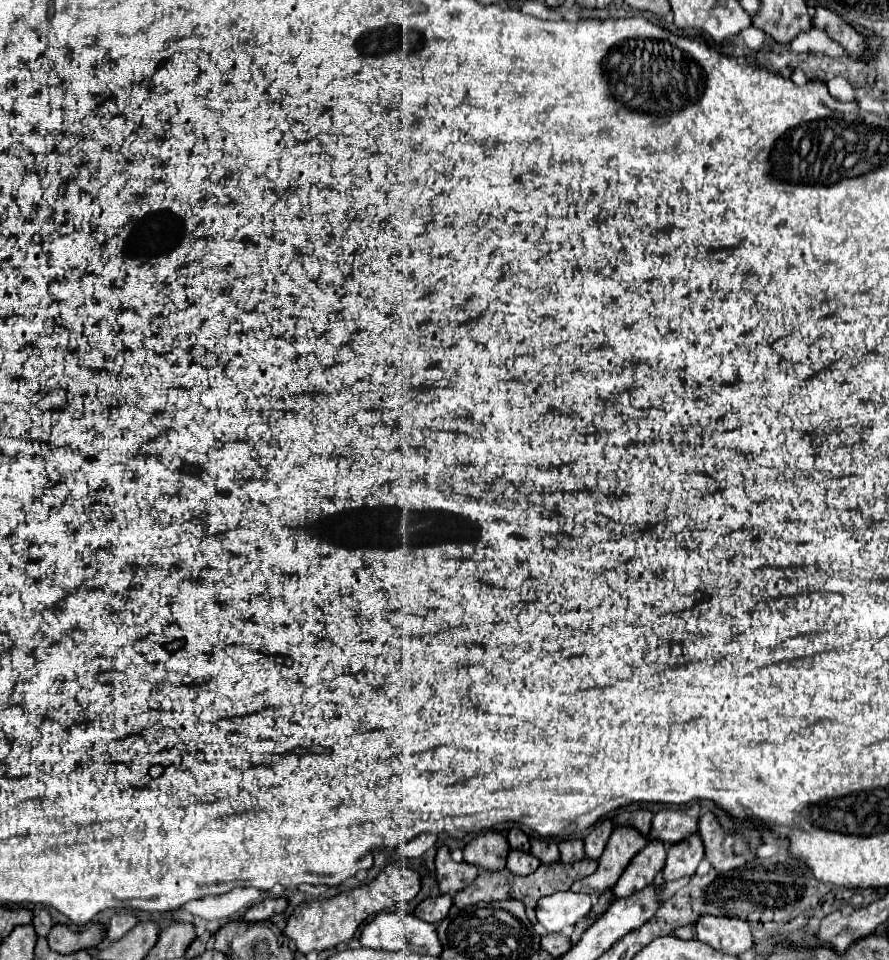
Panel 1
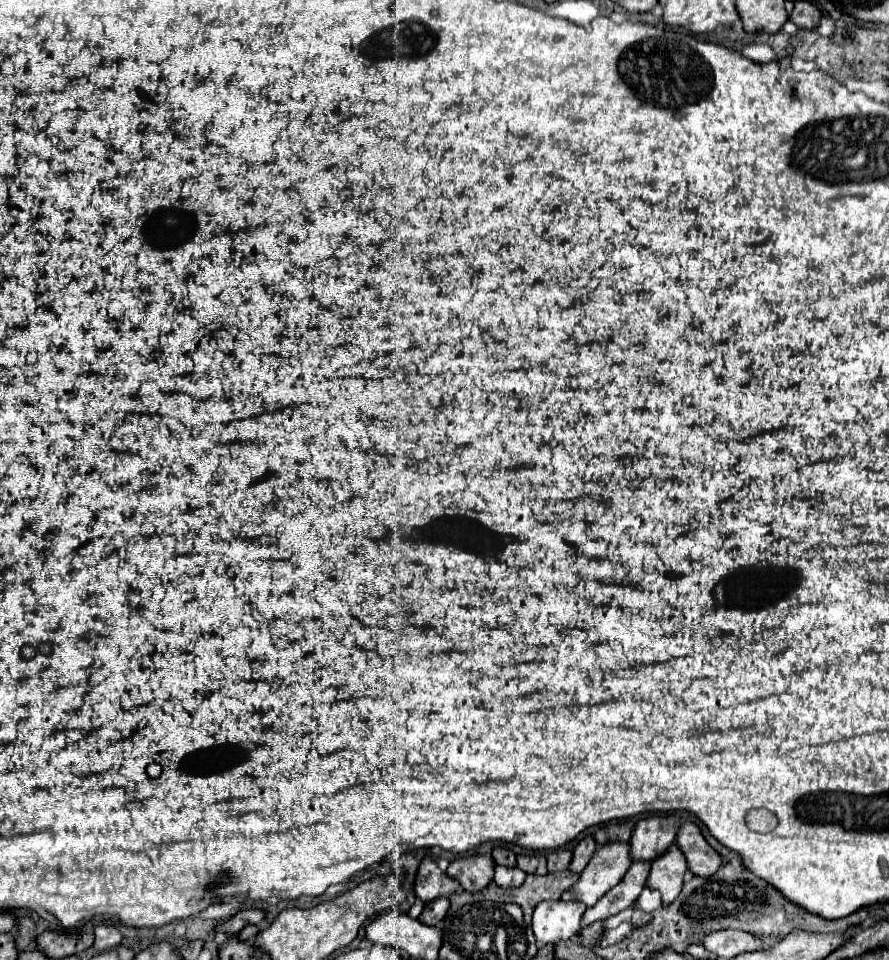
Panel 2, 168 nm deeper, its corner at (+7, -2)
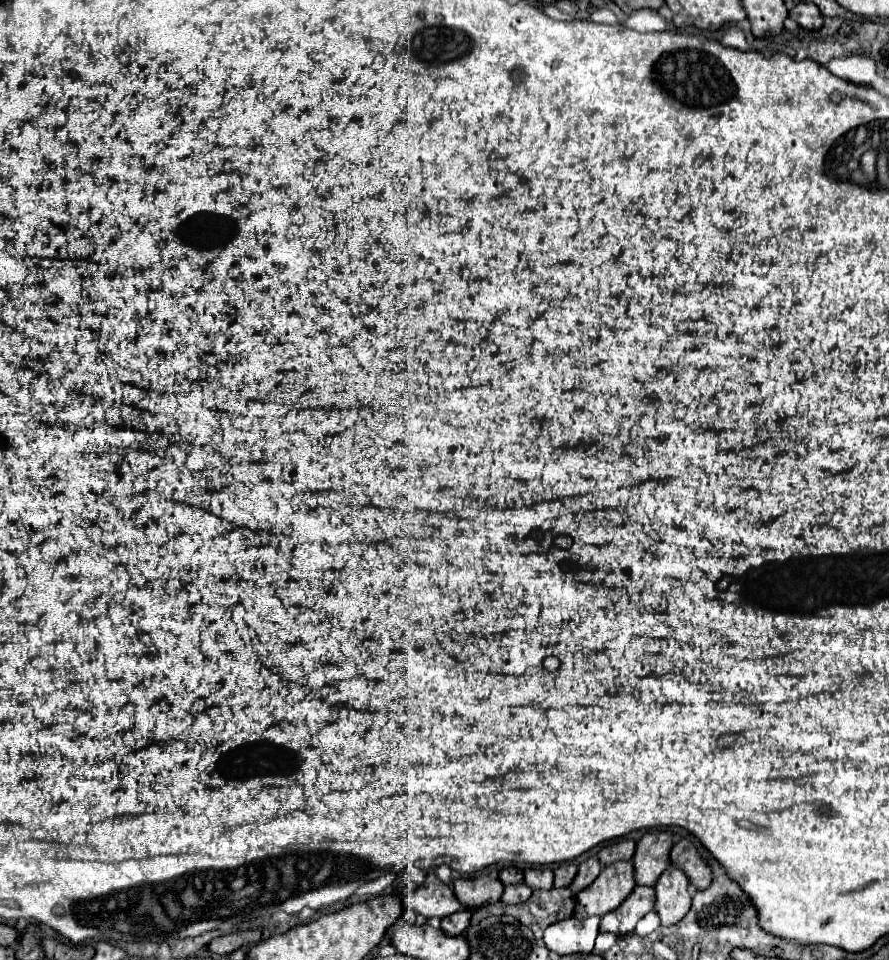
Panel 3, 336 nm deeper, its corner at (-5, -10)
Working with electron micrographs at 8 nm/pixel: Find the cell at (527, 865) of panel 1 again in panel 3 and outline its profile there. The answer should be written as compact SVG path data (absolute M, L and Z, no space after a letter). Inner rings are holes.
M516 883L516 885L506 885L502 901L510 905L518 905L522 901L528 901L532 895L532 889L526 883Z

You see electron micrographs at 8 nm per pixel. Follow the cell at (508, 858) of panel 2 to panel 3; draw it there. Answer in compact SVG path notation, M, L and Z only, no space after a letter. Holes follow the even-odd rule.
M504 867L500 871L500 881L504 885L508 885L508 883L520 883L520 881L524 881L524 873L518 867Z

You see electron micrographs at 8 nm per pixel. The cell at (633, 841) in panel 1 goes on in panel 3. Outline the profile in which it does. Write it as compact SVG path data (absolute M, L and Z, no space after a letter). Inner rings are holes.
M616 861L614 865L606 865L602 869L602 873L596 877L596 881L592 885L588 885L582 893L576 895L576 911L574 917L576 919L586 919L590 915L606 915L610 911L614 911L634 889L634 869L632 869L632 861Z

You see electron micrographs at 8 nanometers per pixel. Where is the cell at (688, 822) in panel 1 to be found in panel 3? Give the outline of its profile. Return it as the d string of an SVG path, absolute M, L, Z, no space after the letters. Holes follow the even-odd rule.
M650 831L636 843L632 857L636 885L654 885L658 881L662 871L670 865L672 845L670 831Z

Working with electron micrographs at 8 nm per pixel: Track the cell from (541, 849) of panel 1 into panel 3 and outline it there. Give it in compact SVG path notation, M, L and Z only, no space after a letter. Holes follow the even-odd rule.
M528 867L524 869L524 883L530 885L530 889L552 889L554 873L548 867Z

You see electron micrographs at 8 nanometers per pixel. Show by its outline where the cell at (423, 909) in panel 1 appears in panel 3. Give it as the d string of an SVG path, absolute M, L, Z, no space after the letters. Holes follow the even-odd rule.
M462 909L458 913L452 913L450 917L444 917L440 921L440 927L446 935L460 935L466 927L468 927L468 921L470 921L470 909Z

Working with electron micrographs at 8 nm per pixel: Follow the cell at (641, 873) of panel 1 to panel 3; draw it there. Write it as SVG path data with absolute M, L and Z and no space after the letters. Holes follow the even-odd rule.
M638 885L626 897L626 901L614 909L614 913L608 913L600 921L600 931L610 931L616 935L626 935L632 933L636 923L654 909L654 887Z

